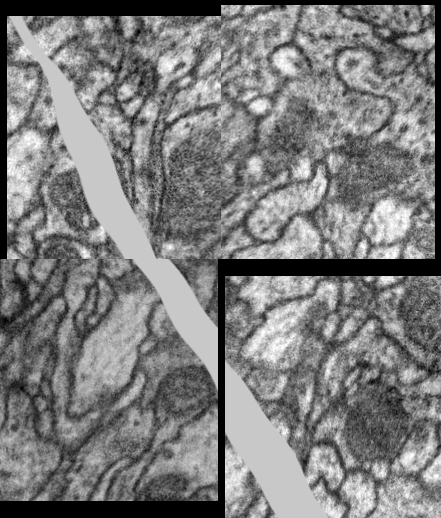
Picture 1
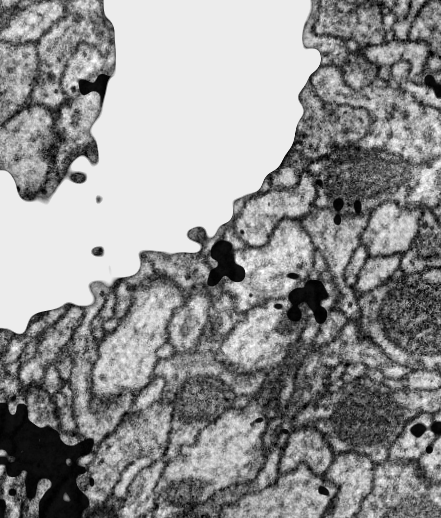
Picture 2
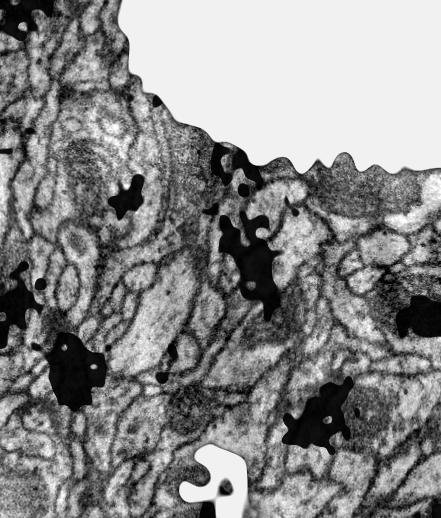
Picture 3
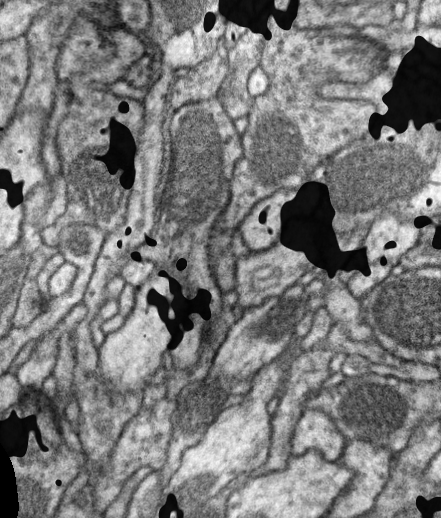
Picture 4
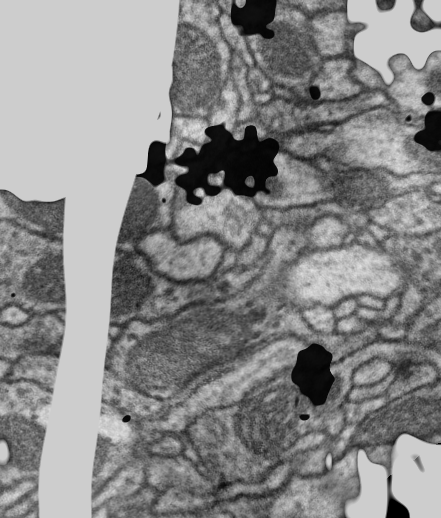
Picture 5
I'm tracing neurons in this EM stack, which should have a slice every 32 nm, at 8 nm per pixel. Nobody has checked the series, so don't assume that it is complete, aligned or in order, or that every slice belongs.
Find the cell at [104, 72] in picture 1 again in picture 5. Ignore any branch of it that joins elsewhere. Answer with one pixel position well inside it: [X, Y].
[176, 498]

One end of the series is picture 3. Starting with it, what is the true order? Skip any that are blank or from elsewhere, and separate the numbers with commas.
3, 5, 4, 2, 1

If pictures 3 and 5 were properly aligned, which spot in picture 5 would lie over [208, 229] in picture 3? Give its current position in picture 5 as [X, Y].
[237, 296]

